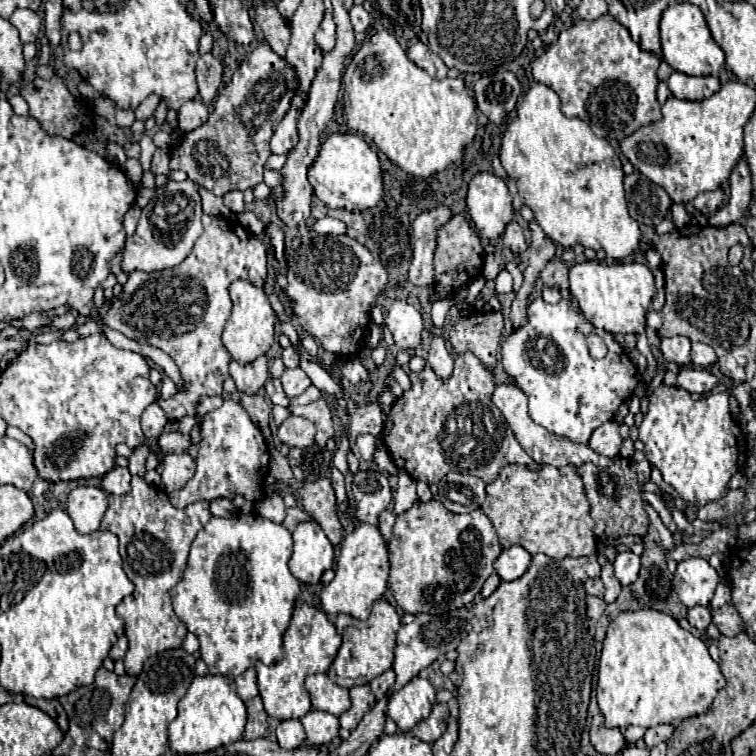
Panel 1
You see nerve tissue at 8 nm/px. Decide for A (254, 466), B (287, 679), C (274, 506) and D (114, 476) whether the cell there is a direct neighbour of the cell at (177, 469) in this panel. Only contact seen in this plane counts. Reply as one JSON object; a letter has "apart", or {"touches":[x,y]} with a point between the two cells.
{"A":{"touches":[187,481]},"B":"apart","C":"apart","D":"apart"}

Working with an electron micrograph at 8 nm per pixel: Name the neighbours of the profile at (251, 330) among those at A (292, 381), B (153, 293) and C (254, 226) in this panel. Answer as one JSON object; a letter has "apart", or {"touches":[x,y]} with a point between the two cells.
{"A":"apart","B":{"touches":[231,307]},"C":"apart"}

